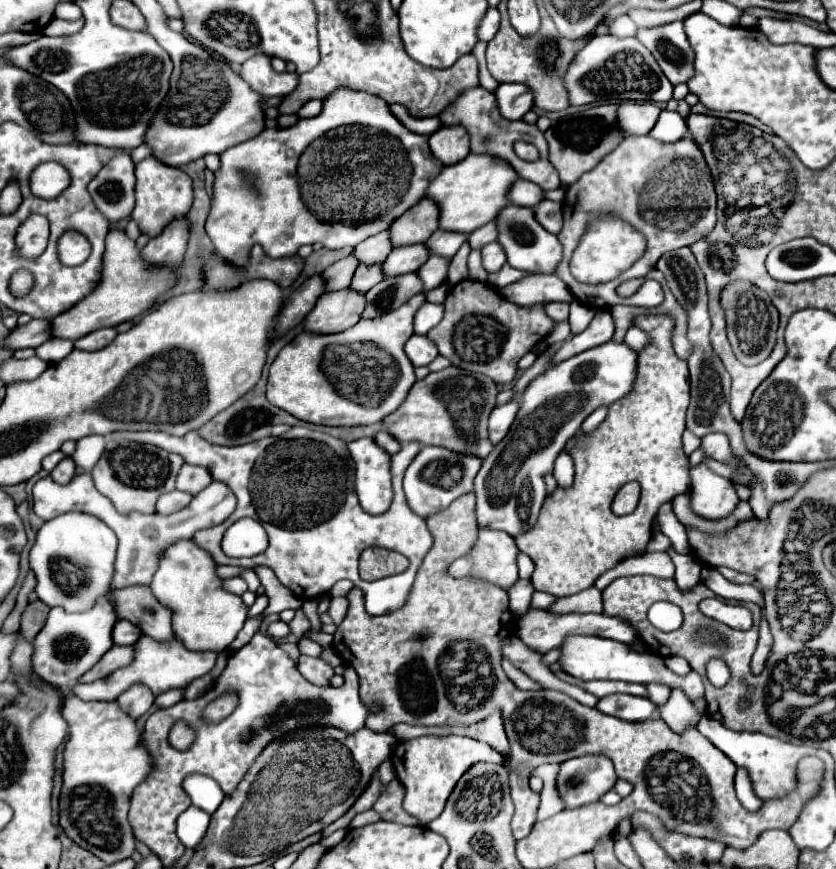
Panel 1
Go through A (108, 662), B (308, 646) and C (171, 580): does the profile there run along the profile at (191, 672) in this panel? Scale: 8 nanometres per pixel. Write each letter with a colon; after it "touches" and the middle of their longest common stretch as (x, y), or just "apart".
A: touches (110, 672)
B: apart
C: touches (190, 648)

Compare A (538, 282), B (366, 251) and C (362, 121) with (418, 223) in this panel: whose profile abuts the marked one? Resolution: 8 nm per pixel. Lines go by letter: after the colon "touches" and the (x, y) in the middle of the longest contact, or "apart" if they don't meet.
A: apart
B: touches (388, 239)
C: touches (404, 212)

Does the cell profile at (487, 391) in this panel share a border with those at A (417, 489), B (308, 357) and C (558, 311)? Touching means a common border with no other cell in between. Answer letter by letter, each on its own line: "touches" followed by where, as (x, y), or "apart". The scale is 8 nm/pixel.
A: touches (455, 450)
B: touches (402, 402)
C: apart

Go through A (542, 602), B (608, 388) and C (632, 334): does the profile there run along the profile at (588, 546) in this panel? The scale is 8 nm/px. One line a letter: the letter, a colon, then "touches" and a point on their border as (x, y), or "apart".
A: touches (546, 592)
B: touches (632, 384)
C: touches (646, 333)

